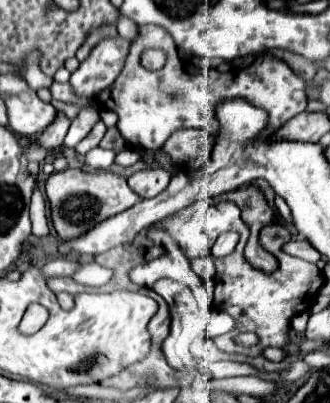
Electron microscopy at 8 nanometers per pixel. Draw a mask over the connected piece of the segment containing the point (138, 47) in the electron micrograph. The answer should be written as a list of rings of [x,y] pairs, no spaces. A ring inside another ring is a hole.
[[[149,24],[139,26],[139,36],[131,42],[125,66],[109,92],[111,100],[115,102],[113,110],[119,116],[117,128],[127,144],[135,150],[159,150],[177,128],[201,128],[207,130],[211,136],[217,136],[219,124],[215,120],[215,106],[223,98],[247,98],[251,104],[269,112],[269,130],[279,130],[279,126],[283,126],[295,114],[307,110],[303,88],[305,82],[297,78],[291,68],[273,54],[261,54],[251,66],[241,70],[191,72],[177,56],[177,46],[173,46],[171,34],[161,26]],[[153,46],[161,46],[167,52],[169,60],[169,64],[165,64],[157,72],[145,70],[139,64],[141,52]]]

